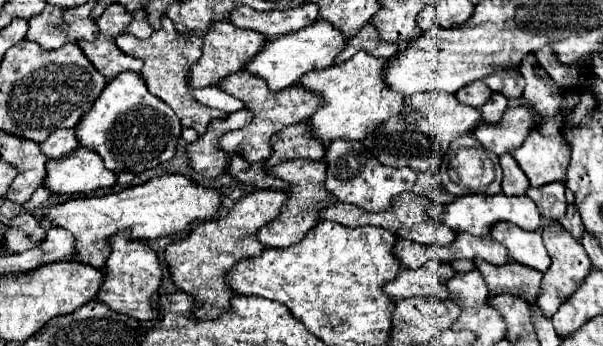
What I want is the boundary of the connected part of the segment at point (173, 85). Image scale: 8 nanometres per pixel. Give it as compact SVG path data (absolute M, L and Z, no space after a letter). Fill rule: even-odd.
M165 18L161 22L161 30L155 30L151 34L151 38L139 40L131 34L121 34L115 38L115 44L117 44L117 48L121 48L121 52L135 56L135 58L141 58L145 62L145 66L141 70L141 78L147 82L149 92L153 96L161 98L165 104L169 104L185 128L193 128L201 134L207 130L207 126L213 118L221 118L219 110L211 110L211 108L195 102L189 94L191 86L189 86L187 74L189 74L189 68L199 60L201 48L203 48L203 40L199 36L177 34L173 22L169 18Z

